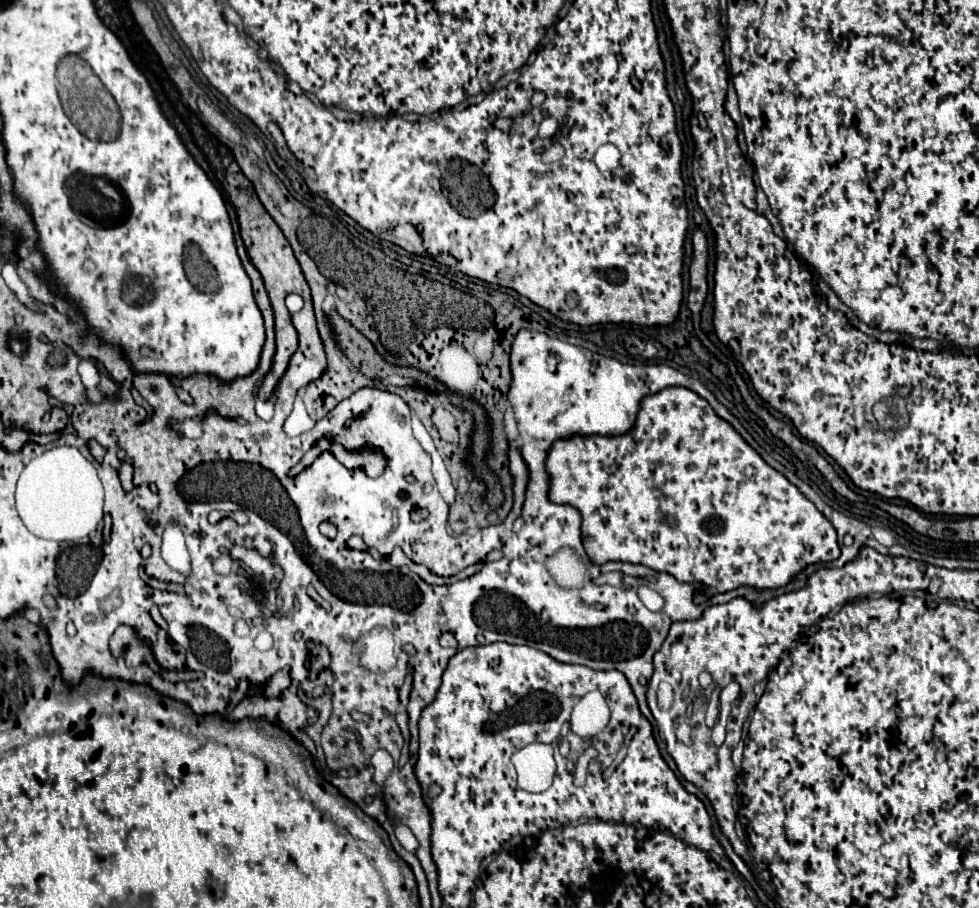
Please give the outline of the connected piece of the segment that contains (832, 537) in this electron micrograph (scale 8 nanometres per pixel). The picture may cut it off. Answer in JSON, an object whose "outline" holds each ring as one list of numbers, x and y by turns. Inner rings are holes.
{"outline":[[671,386,663,388,657,394,649,394,641,400,637,420,633,428,619,436,569,436,559,438,553,442,547,460,545,470,549,474,549,492,547,498,555,504,569,504,581,512,583,524,581,524,581,536,583,546,593,564,605,564,605,562,629,562,629,564,643,564,655,572,667,572,675,580,685,584,701,584,701,588,695,590,693,602,703,604,715,594,723,594,729,590,735,590,739,586,753,586,759,590,765,588,779,588,787,586,799,572,803,572,809,564,819,562,831,562,841,556,839,544,837,544,837,532,833,524,813,506,809,498,805,498,797,486,793,486,783,474,779,474,775,468,771,468,743,438,741,434,723,418,715,414,715,410,709,406,709,402,701,396,697,396,693,390,683,386]]}

